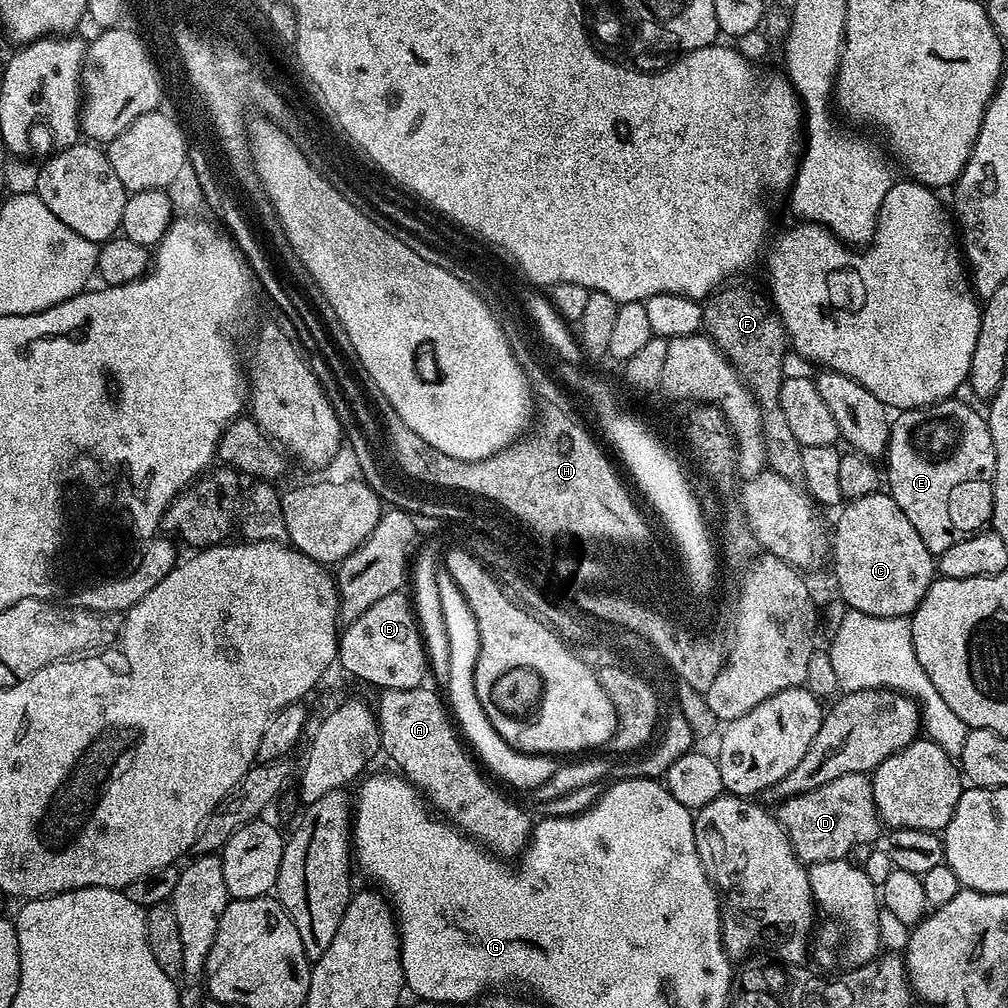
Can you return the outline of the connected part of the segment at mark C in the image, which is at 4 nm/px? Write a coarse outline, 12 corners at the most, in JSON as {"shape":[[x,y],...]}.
{"shape":[[884,490],[847,501],[830,568],[851,611],[911,617],[938,564]]}

